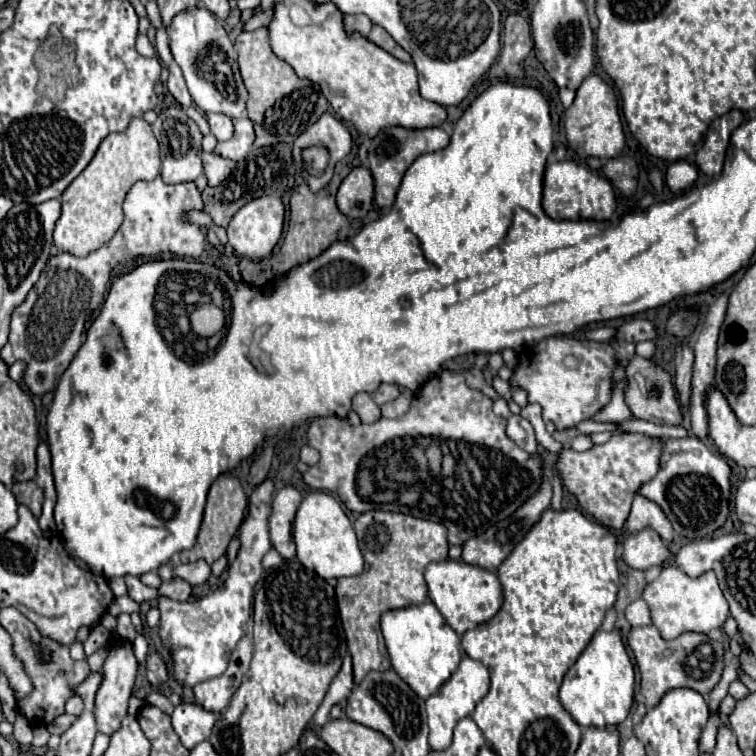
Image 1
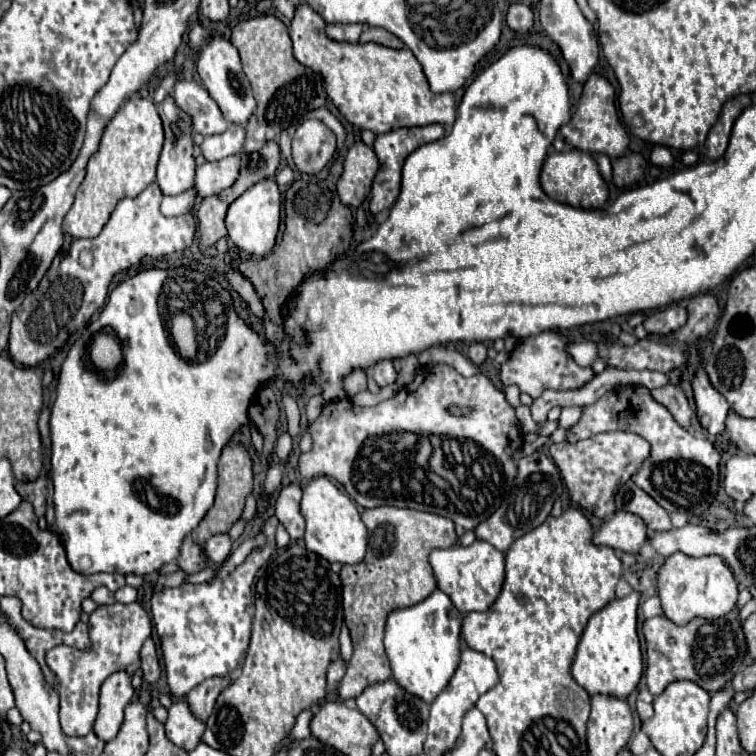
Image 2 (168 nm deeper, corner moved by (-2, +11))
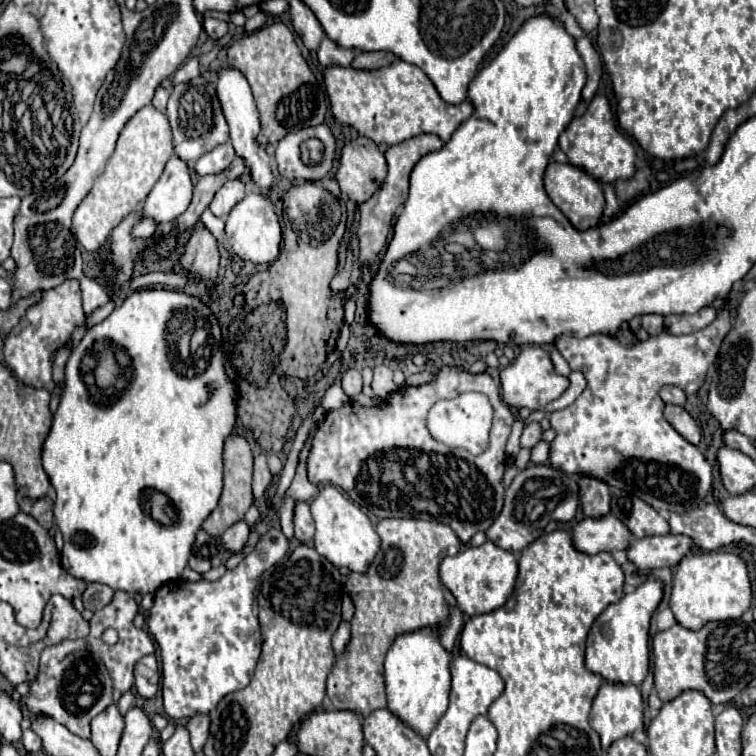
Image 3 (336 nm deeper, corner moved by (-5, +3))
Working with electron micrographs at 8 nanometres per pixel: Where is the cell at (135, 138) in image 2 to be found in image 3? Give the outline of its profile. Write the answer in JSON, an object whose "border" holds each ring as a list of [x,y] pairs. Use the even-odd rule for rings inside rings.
{"border":[[[145,105],[127,121],[105,171],[97,177],[93,189],[73,215],[73,233],[87,251],[97,251],[107,241],[111,229],[119,225],[127,213],[143,205],[173,153],[173,133],[167,115],[159,113],[153,105]]]}

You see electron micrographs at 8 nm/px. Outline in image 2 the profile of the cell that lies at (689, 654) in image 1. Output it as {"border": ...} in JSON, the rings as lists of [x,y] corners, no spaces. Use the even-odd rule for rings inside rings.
{"border":[[[734,609],[732,613],[720,617],[720,619],[702,619],[696,617],[686,625],[676,625],[672,623],[668,617],[652,617],[646,619],[642,625],[642,633],[646,639],[646,681],[648,681],[648,689],[652,695],[660,695],[670,683],[674,681],[694,681],[698,683],[704,691],[714,693],[720,691],[726,683],[732,681],[732,677],[736,675],[738,669],[744,669],[750,655],[748,655],[748,645],[746,645],[746,637],[742,631],[742,621],[738,617],[738,609]]]}

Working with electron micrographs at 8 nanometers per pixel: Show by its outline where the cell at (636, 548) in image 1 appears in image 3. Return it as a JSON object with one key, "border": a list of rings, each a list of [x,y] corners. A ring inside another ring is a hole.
{"border":[[[615,515],[591,519],[585,517],[575,529],[573,529],[573,543],[579,551],[587,555],[597,555],[603,551],[615,551],[615,549],[627,549],[631,543],[631,531],[623,521],[619,521]]]}

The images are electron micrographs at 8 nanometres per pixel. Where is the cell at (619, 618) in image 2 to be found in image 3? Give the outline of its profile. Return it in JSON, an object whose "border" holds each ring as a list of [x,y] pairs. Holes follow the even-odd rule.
{"border":[[[645,581],[633,593],[625,595],[621,601],[609,605],[593,623],[587,649],[585,667],[597,673],[605,683],[641,685],[649,671],[649,621],[651,613],[657,609],[663,595],[661,581]]]}

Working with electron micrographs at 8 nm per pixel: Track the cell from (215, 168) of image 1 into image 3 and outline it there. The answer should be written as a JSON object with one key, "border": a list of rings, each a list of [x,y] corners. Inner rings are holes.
{"border":[[[233,179],[227,181],[213,197],[209,209],[213,211],[213,215],[217,217],[225,217],[229,215],[229,211],[245,197],[245,183],[241,179]]]}

